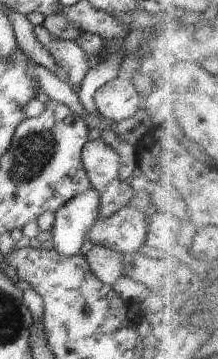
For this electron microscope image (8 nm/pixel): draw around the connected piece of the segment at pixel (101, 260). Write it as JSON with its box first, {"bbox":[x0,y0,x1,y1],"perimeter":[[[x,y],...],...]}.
{"bbox":[85,244,124,286],"perimeter":[[[93,244],[91,250],[85,254],[85,260],[89,268],[100,282],[113,286],[113,284],[124,275],[123,253],[115,252],[107,246]]]}

